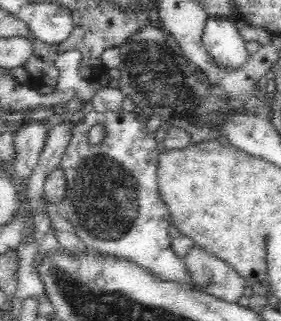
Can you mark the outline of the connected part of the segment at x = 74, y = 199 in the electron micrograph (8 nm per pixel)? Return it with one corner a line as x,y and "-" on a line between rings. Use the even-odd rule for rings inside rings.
109,111
88,112
81,122
71,129
71,140
61,162
61,168
67,179
67,190
61,204
63,215
74,226
76,233
86,246
90,258
106,256
128,260
142,268
144,272
164,282
188,284
198,289
189,276
186,264
172,249
168,227
171,225
171,213
162,199
158,185
158,159
155,132
151,132
146,123
138,121
135,112
-
94,125
105,126
105,137
101,144
90,144
89,131

